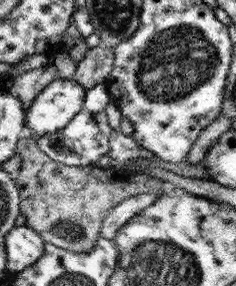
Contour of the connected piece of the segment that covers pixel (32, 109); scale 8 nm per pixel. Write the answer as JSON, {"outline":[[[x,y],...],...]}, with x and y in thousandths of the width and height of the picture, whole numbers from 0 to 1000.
{"outline":[[[233,276],[148,339],[110,399],[110,441],[157,476],[284,444],[352,385],[369,315],[309,276]]]}

